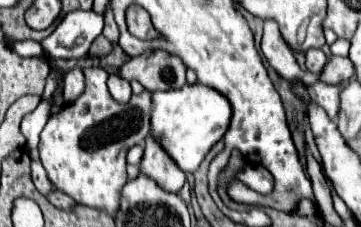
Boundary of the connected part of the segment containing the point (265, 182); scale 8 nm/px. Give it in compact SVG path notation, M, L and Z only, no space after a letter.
M246 165L246 169L238 175L238 179L248 185L250 189L262 193L262 195L268 195L274 191L274 179L272 179L272 173L268 173L264 167L252 167L252 165Z

